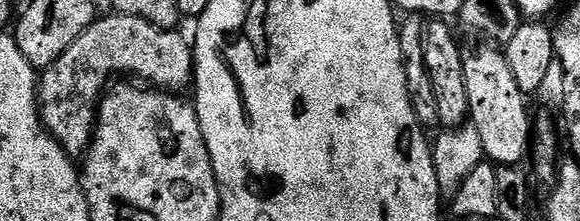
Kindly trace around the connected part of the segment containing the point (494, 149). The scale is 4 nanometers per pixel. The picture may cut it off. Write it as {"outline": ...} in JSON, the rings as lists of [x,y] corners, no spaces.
{"outline":[[[485,45],[478,51],[465,55],[465,84],[467,85],[467,101],[469,102],[469,119],[475,129],[479,129],[479,137],[483,141],[486,160],[497,165],[517,165],[520,159],[531,151],[531,114],[525,108],[527,96],[521,92],[515,77],[511,73],[511,65],[507,65],[504,50],[493,45]]]}

